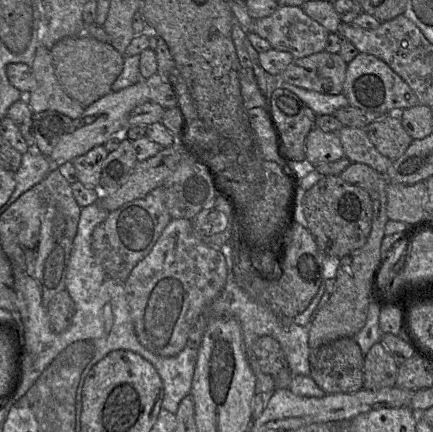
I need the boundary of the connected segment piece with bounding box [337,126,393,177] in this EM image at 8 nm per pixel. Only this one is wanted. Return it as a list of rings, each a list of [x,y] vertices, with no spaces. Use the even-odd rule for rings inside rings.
[[[343,126],[337,134],[347,159],[366,164],[386,177],[393,161],[375,148],[365,129]]]

